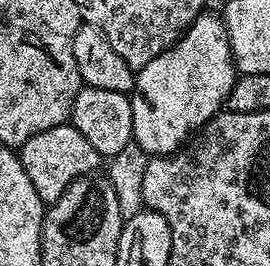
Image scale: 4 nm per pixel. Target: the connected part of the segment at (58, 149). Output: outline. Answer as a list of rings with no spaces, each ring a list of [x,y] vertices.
[[[72,124],[47,128],[47,132],[35,132],[31,140],[19,147],[19,157],[27,180],[39,192],[39,200],[46,204],[58,202],[65,189],[76,180],[92,175],[97,165],[103,162],[99,152],[91,148],[91,143]]]

